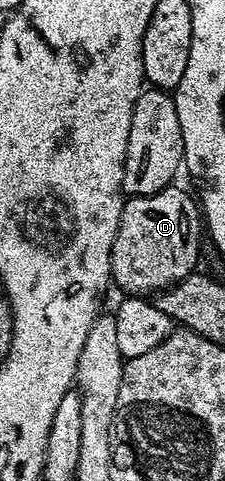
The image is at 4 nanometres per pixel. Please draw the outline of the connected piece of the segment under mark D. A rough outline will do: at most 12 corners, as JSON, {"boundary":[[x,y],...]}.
{"boundary":[[177,186],[124,201],[111,283],[163,292],[197,271],[202,209]]}

